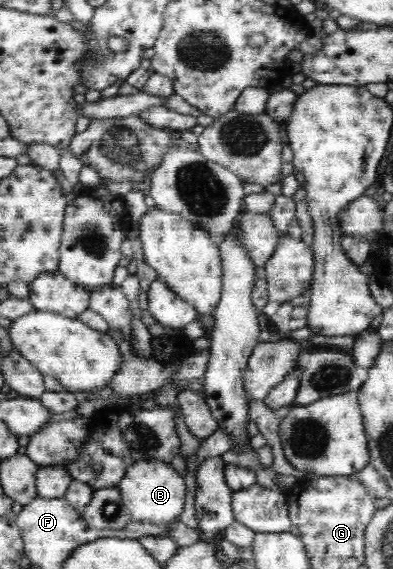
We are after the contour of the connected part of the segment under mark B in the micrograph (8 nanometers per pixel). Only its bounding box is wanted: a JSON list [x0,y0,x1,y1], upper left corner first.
[117,458,187,525]

